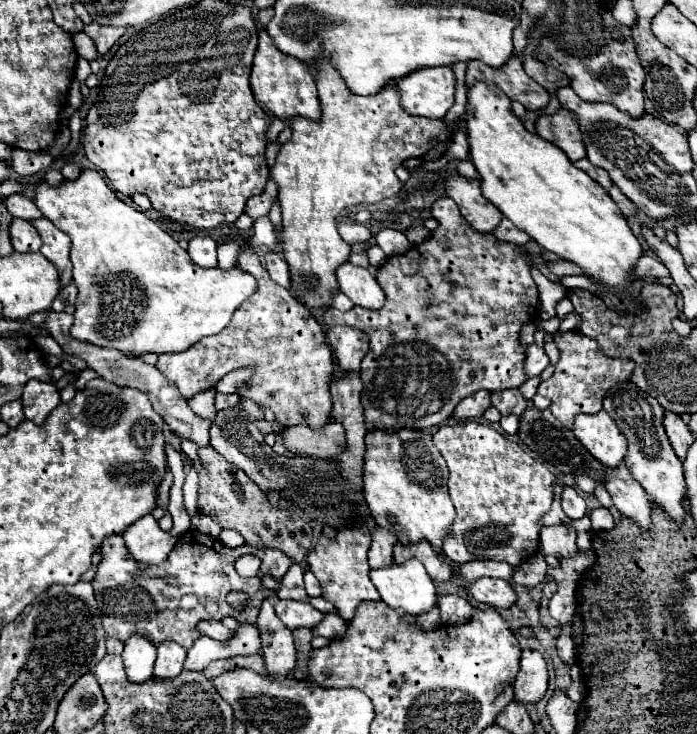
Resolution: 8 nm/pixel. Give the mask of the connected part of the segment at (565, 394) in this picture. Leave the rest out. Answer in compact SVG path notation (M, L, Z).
M558 331L554 333L554 343L560 351L560 361L556 363L554 375L538 385L538 395L548 397L552 401L548 407L550 413L562 425L572 429L574 417L580 413L588 413L588 415L598 413L602 409L602 399L606 391L616 383L628 381L636 365L630 359L612 359L602 355L598 351L596 341L590 337L578 335L578 331L566 331L566 333Z

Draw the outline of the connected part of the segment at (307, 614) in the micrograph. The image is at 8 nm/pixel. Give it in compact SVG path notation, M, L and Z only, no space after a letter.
M276 599L274 607L276 607L276 615L280 617L280 621L288 629L292 629L292 631L300 629L300 627L312 629L312 627L316 627L324 619L324 613L320 613L318 609L314 609L310 603Z

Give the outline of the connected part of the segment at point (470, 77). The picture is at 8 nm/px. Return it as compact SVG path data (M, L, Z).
M514 55L506 65L498 69L488 67L482 61L470 61L466 69L466 87L470 89L478 81L500 87L512 99L522 99L522 105L528 111L542 111L550 101L548 91L526 75L518 55Z

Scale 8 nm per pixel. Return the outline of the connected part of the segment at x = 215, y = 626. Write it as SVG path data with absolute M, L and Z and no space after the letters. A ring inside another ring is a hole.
M202 621L202 623L198 623L198 633L208 635L212 639L220 639L220 641L230 637L230 631L220 621Z

